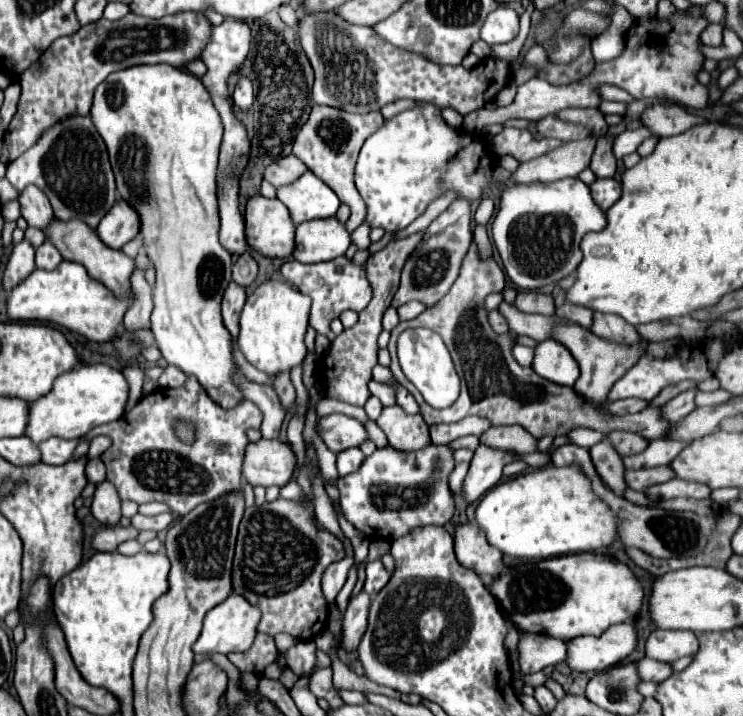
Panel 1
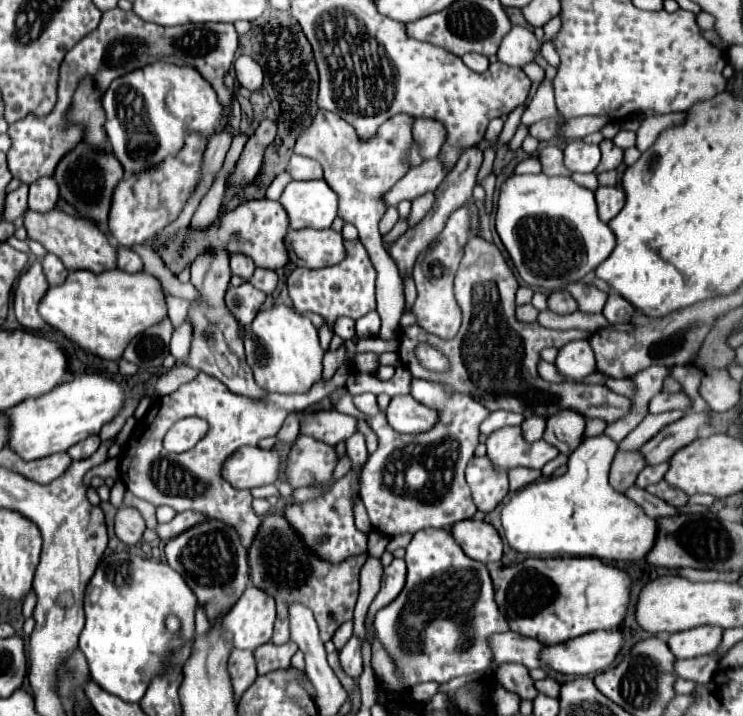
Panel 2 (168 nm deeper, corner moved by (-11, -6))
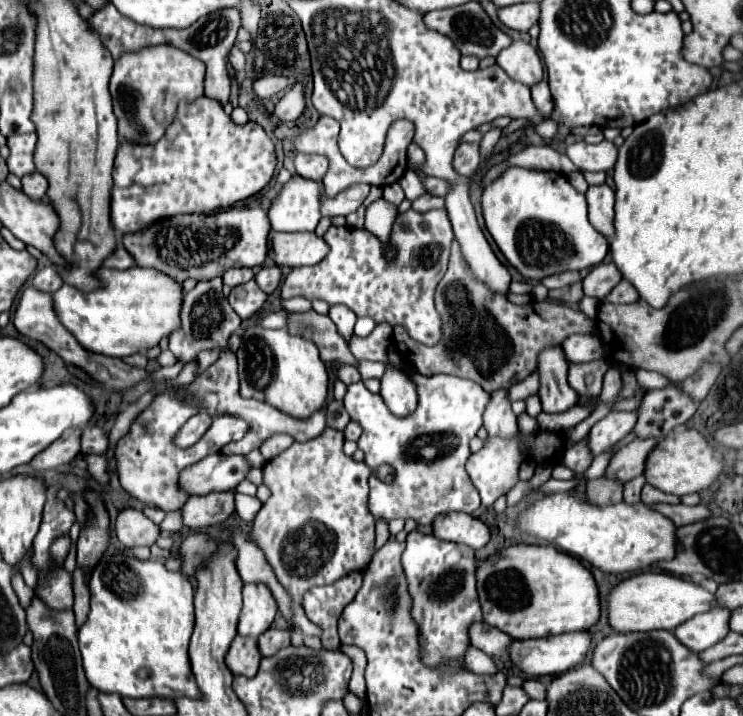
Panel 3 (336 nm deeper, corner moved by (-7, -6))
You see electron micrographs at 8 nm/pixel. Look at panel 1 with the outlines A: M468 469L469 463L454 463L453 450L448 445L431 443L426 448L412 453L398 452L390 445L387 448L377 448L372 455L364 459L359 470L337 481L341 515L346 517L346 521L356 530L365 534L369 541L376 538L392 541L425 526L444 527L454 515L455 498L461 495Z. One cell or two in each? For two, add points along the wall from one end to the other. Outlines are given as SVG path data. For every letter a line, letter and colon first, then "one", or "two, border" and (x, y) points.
A: two, border (455, 464), (447, 478), (449, 490), (455, 496)

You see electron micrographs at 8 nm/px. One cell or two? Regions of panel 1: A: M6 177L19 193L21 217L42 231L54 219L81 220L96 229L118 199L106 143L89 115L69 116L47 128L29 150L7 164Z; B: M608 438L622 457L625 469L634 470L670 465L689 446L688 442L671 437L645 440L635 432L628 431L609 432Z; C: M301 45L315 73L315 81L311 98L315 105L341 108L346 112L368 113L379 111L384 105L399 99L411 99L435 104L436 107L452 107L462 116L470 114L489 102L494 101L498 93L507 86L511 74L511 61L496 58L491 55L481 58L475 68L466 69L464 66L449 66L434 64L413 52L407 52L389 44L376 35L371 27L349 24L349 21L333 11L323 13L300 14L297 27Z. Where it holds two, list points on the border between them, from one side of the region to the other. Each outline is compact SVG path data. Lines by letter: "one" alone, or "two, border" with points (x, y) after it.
A: two, border (19, 193), (29, 184), (35, 185), (47, 198), (55, 218)
B: two, border (649, 440), (641, 451), (629, 453), (622, 457)
C: one

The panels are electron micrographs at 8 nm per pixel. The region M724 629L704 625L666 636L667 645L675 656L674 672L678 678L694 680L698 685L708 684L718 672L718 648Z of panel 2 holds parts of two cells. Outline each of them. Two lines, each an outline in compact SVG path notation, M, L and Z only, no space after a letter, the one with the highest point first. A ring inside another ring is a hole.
M704 625L666 636L667 645L675 659L691 659L718 651L724 629Z
M718 651L691 659L676 659L674 672L678 678L694 680L698 685L704 686L718 672L717 664L720 659Z

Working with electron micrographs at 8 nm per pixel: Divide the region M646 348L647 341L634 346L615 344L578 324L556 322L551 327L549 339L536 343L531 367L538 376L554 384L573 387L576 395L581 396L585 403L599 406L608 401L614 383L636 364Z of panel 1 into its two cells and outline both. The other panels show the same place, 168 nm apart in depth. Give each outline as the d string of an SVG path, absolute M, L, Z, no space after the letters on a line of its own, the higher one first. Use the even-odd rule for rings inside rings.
M555 323L551 327L549 339L556 340L558 343L563 344L569 352L572 353L579 367L579 377L576 380L573 389L576 395L581 396L581 399L591 406L599 406L607 402L609 399L609 392L625 372L627 372L632 365L642 354L645 353L647 348L647 341L643 341L634 346L620 345L603 338L596 336L591 330L586 330L573 323Z
M544 339L534 347L531 367L538 376L560 386L573 387L579 377L578 362L563 344Z

